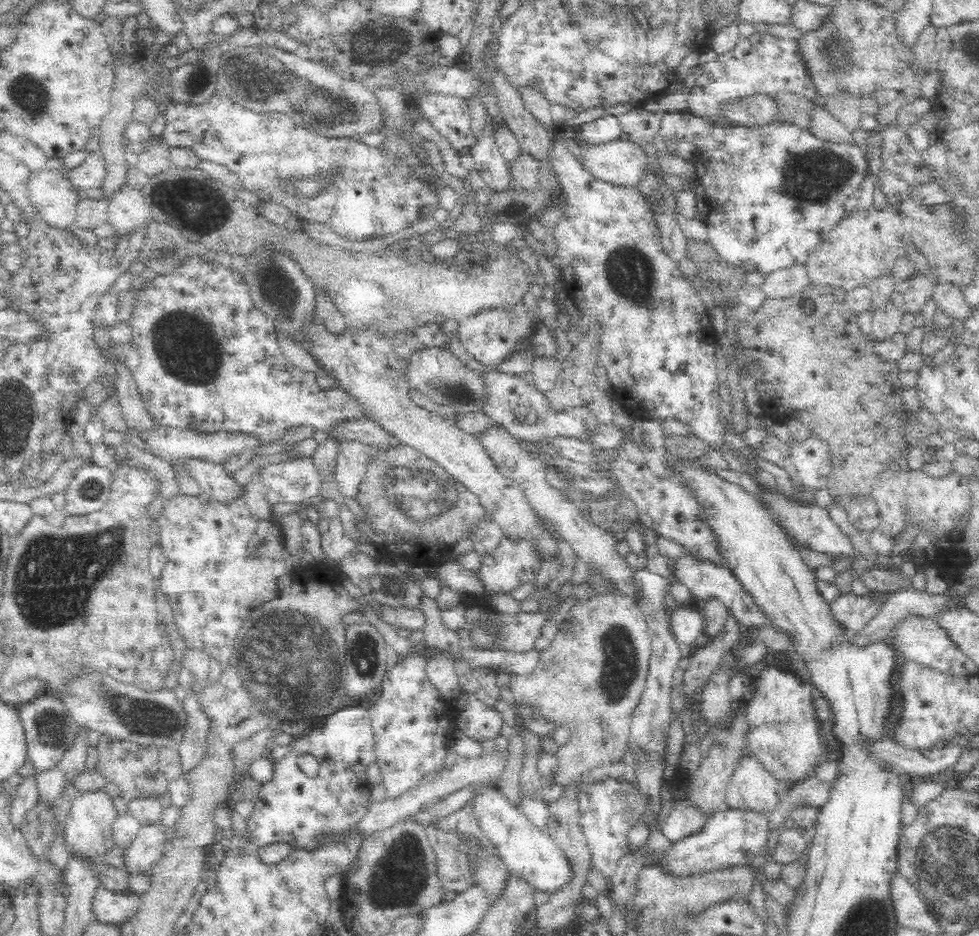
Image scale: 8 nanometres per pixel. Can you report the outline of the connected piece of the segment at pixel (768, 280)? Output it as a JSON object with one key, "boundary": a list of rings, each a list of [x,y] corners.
{"boundary":[[[796,265],[768,273],[759,287],[768,299],[778,299],[811,286],[806,270],[802,265]]]}

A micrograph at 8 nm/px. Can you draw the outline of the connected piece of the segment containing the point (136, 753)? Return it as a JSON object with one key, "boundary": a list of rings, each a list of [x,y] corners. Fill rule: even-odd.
{"boundary":[[[101,735],[97,749],[95,770],[106,778],[113,791],[122,795],[124,802],[138,797],[150,797],[166,790],[168,780],[164,779],[165,774],[157,765],[159,748],[155,745],[142,745]]]}

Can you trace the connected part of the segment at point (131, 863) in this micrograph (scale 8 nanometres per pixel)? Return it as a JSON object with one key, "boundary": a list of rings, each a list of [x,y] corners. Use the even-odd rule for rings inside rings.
{"boundary":[[[140,825],[136,838],[122,848],[122,869],[126,874],[148,870],[163,856],[171,831],[160,825]]]}

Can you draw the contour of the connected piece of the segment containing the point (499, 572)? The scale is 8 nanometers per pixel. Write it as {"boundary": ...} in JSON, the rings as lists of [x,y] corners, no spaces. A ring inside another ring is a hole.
{"boundary":[[[503,539],[498,543],[494,552],[482,557],[481,581],[488,593],[519,594],[524,584],[535,580],[538,570],[540,570],[540,566],[536,561],[536,551],[534,551],[534,547],[530,547],[528,541],[516,543]]]}

